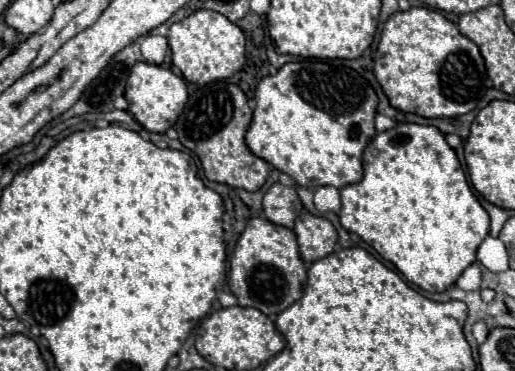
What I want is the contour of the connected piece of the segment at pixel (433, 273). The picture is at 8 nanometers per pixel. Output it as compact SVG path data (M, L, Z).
M397 124L395 128L391 130L385 130L385 132L379 132L365 148L365 154L363 154L363 168L365 168L365 174L363 174L363 180L357 182L357 184L351 184L351 186L345 186L339 190L341 194L341 212L339 212L339 220L341 220L341 226L349 232L355 232L359 234L371 248L375 248L377 254L381 254L385 260L389 260L391 264L395 264L395 268L415 286L427 290L427 292L445 292L449 286L455 284L455 280L461 276L461 272L475 262L475 252L477 252L477 246L483 242L483 238L487 236L489 232L489 214L483 210L483 206L479 204L477 196L471 192L469 184L467 184L467 178L459 166L459 160L455 156L455 152L449 148L449 144L445 142L445 136L435 128L435 126L421 126L421 124Z

